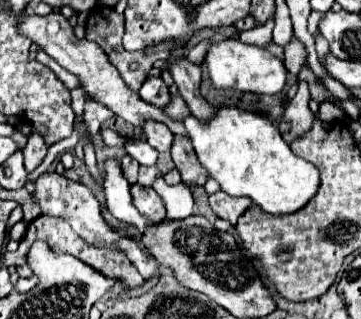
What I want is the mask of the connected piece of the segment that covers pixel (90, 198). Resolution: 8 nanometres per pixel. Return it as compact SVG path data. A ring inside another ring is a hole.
M46 171L42 173L36 181L34 181L34 187L36 191L32 193L32 201L42 209L44 215L50 215L50 217L56 217L56 219L62 219L66 223L70 223L70 227L86 241L86 243L92 243L94 247L116 247L120 251L126 253L126 257L134 263L134 267L140 271L140 275L144 279L152 277L160 265L148 257L136 241L132 241L130 237L118 233L104 217L102 217L102 205L100 201L96 199L96 195L82 183L82 181L72 181L56 171Z

